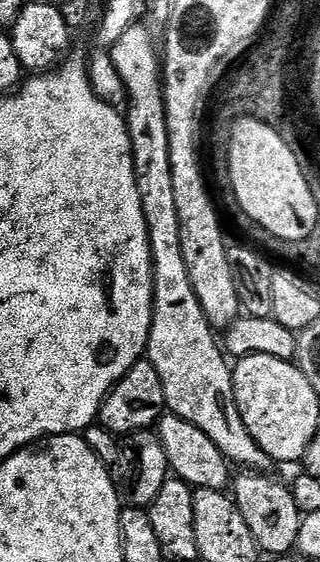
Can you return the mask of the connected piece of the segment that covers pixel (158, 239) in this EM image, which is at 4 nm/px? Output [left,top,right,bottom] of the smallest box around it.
[109,24,277,474]

